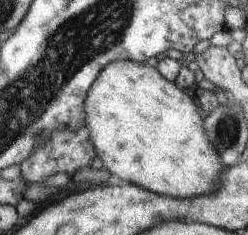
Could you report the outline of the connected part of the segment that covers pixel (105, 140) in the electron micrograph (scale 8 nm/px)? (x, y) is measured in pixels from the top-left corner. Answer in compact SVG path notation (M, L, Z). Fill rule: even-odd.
M134 61L110 63L98 75L97 81L93 83L93 87L86 98L85 109L87 112L85 126L91 132L93 145L97 149L97 156L104 162L103 167L106 167L113 175L114 181L132 183L138 185L138 187L146 187L151 192L158 193L158 195L170 196L172 199L194 199L202 197L202 195L214 195L214 191L220 191L222 189L222 178L225 177L228 165L222 160L221 153L218 152L213 141L209 139L208 133L205 129L202 129L202 117L198 113L198 105L192 101L192 97L188 93L182 91L182 87L179 84L175 81L167 80L154 67L146 67L146 65L140 65L140 63L134 63Z

